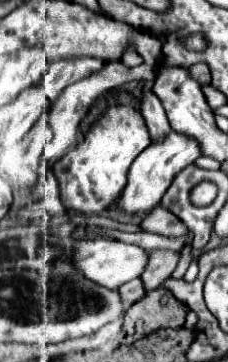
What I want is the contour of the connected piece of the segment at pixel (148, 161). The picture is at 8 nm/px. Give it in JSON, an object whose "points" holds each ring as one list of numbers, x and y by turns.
{"points":[[171,131,167,135,167,139,163,143,151,143,131,165,129,169,129,181,127,181,127,187,123,189,121,193,121,199,117,203,119,207,119,213,123,215,129,215,129,217,135,217,135,215,147,215,151,209,155,209,169,183,173,181,173,177,183,169,187,167,189,163,195,163,197,159,201,157,201,151,197,147,197,143,193,143,193,139,185,137,185,135,179,135,175,131]]}

